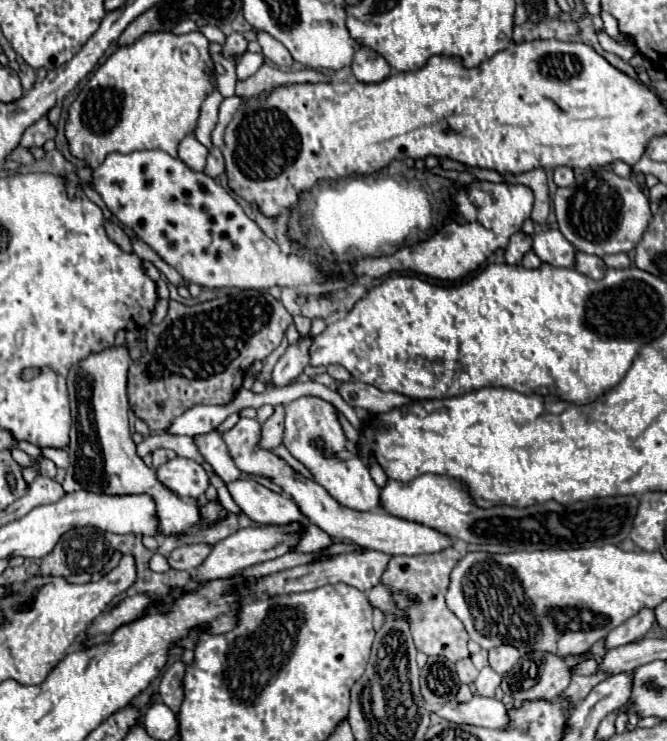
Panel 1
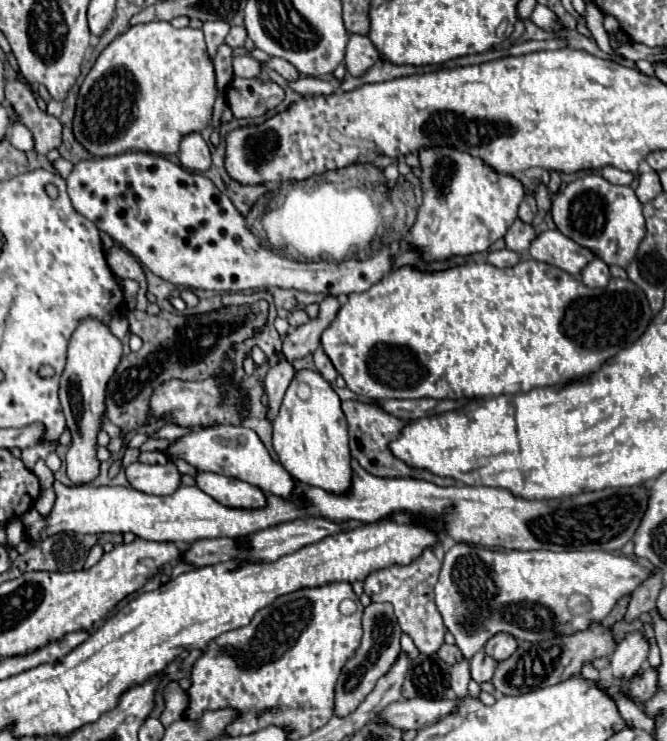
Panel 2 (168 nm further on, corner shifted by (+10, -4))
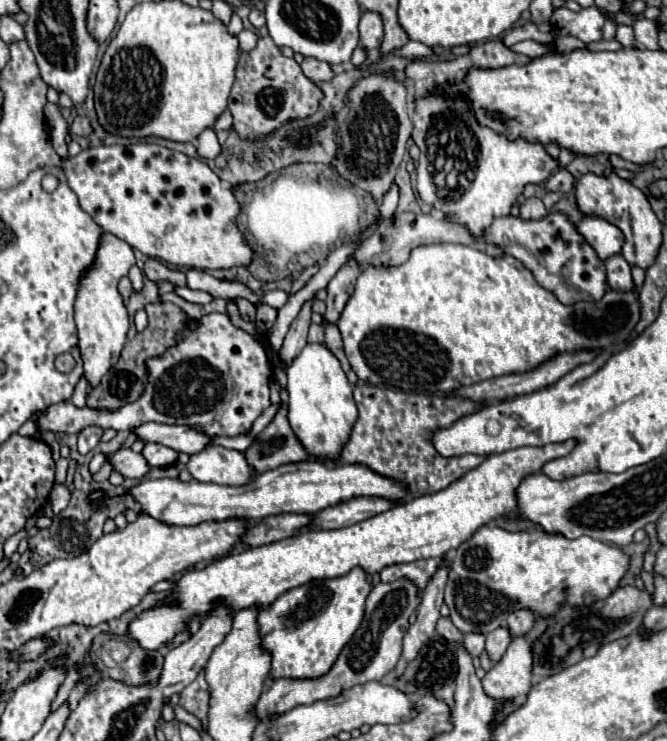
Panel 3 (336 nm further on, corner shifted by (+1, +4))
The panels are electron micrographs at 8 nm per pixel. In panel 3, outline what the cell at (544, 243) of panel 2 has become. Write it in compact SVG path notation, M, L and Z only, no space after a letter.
M585 216L581 222L575 224L575 228L579 234L583 234L585 242L599 254L601 260L607 260L609 256L621 252L623 234L617 226L601 220L601 218Z

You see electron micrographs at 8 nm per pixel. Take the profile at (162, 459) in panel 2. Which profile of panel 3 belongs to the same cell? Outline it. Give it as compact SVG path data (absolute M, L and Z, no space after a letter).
M145 444L141 454L149 462L149 466L173 466L179 456L173 448L167 448L163 444Z

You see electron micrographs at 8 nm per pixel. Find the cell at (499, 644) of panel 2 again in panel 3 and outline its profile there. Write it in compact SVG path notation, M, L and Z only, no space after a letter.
M519 610L507 618L507 628L509 628L511 636L517 638L517 636L529 634L529 630L533 628L533 622L535 622L535 618L529 610Z

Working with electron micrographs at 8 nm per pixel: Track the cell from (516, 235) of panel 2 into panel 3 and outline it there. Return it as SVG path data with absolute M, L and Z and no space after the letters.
M527 198L527 202L519 206L519 218L523 220L539 220L545 216L547 216L547 210L539 198Z

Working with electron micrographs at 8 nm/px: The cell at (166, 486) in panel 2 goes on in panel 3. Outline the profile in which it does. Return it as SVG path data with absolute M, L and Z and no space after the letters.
M127 448L117 450L111 464L125 478L139 478L141 480L141 478L147 478L149 470L151 470L151 466L147 466L147 460L143 458L143 454L137 454Z

